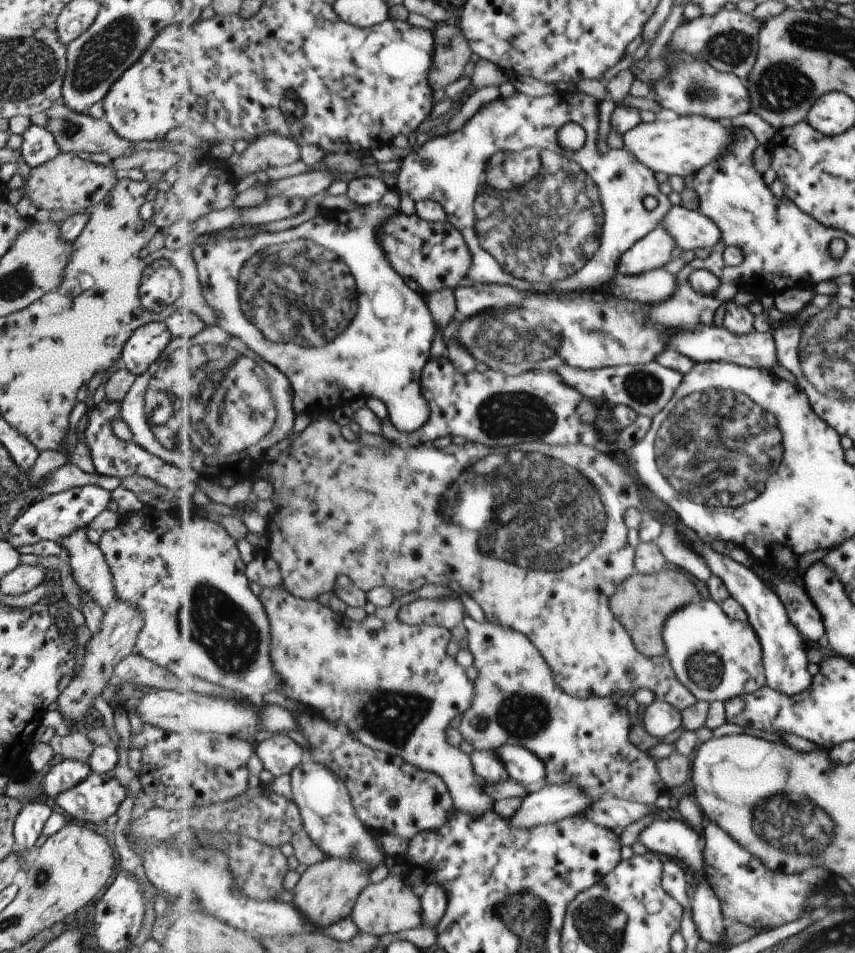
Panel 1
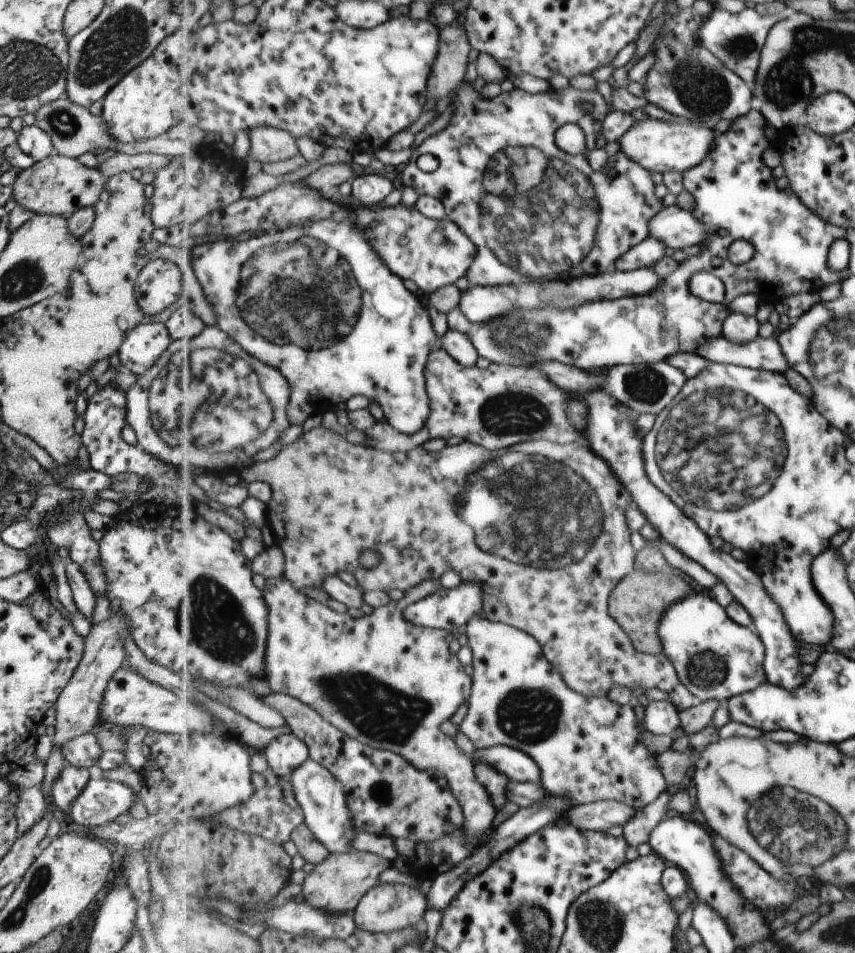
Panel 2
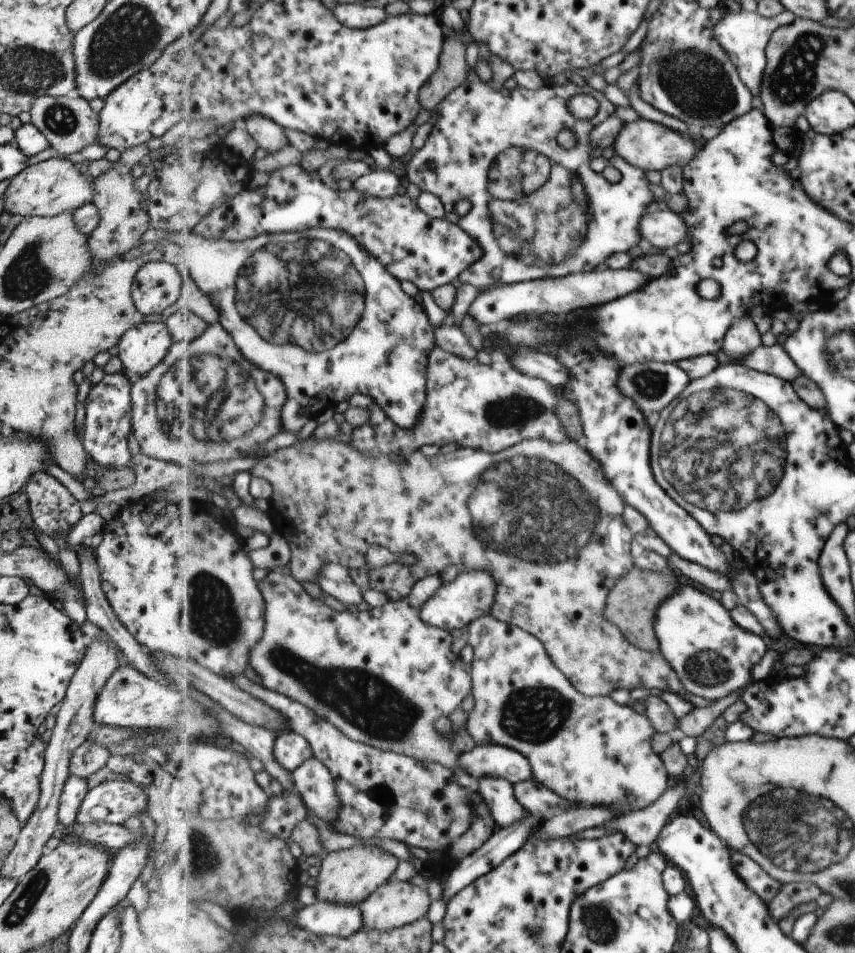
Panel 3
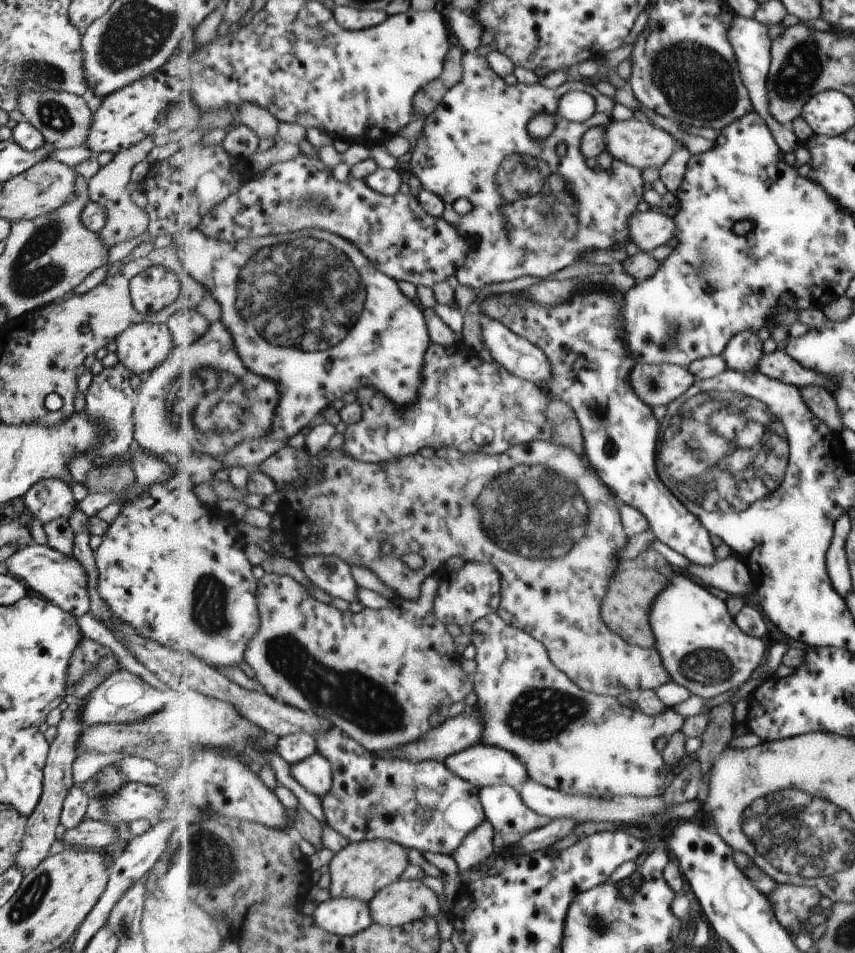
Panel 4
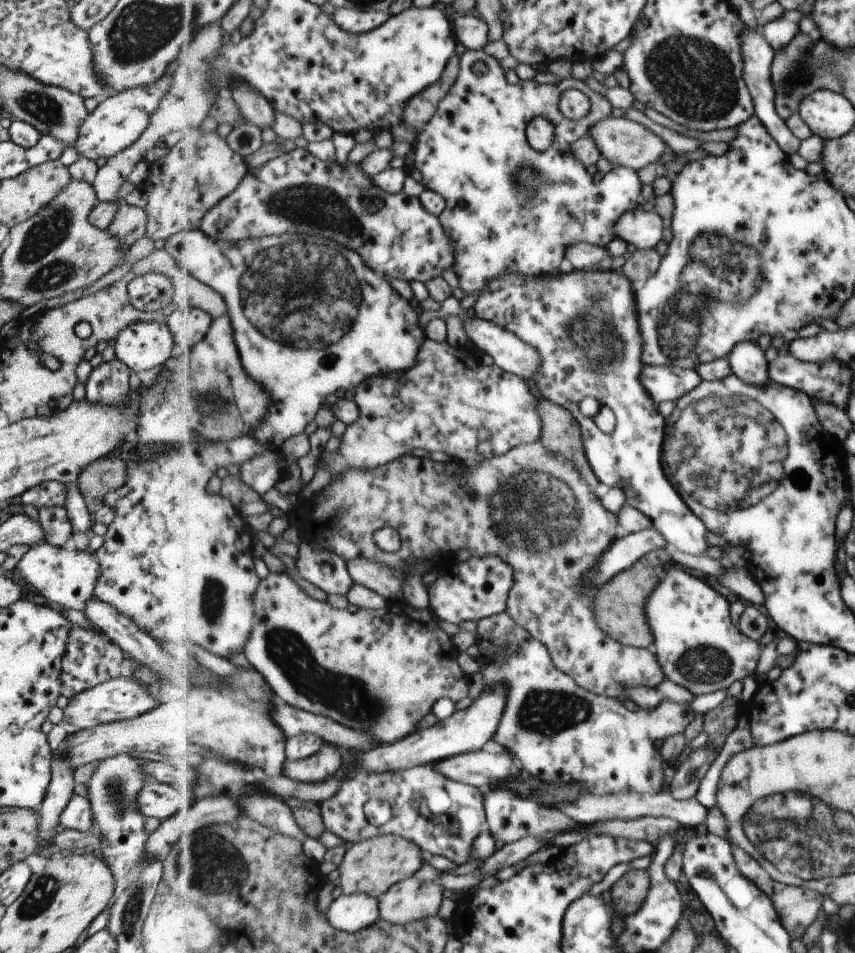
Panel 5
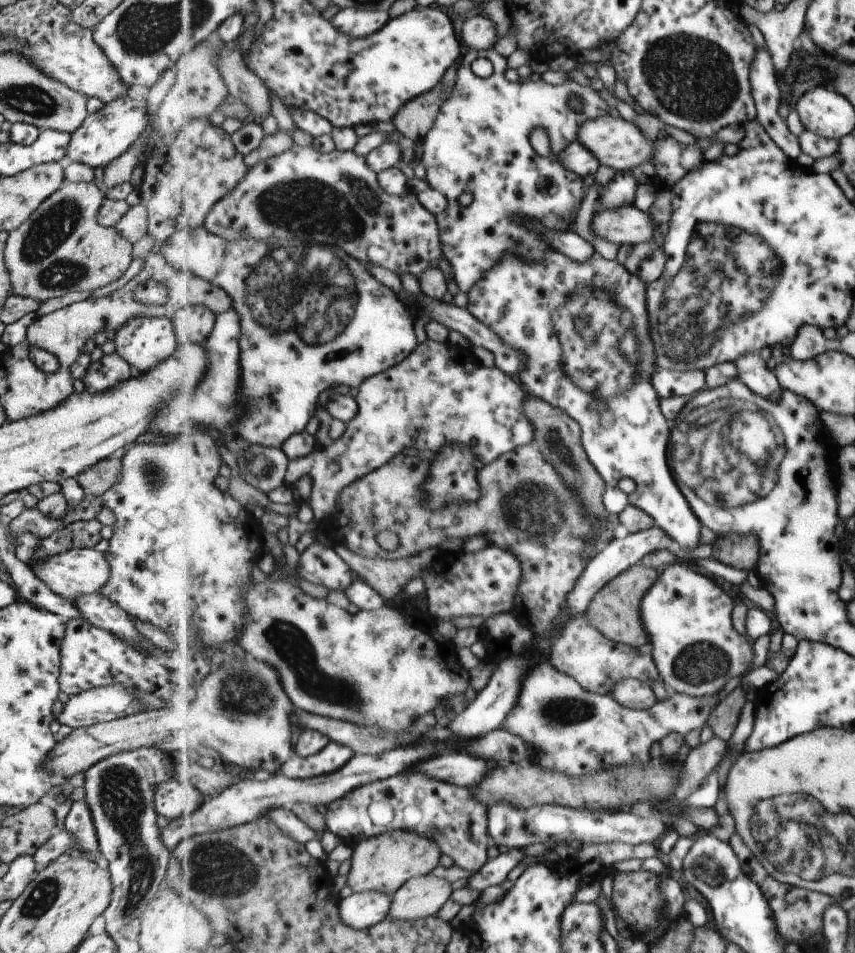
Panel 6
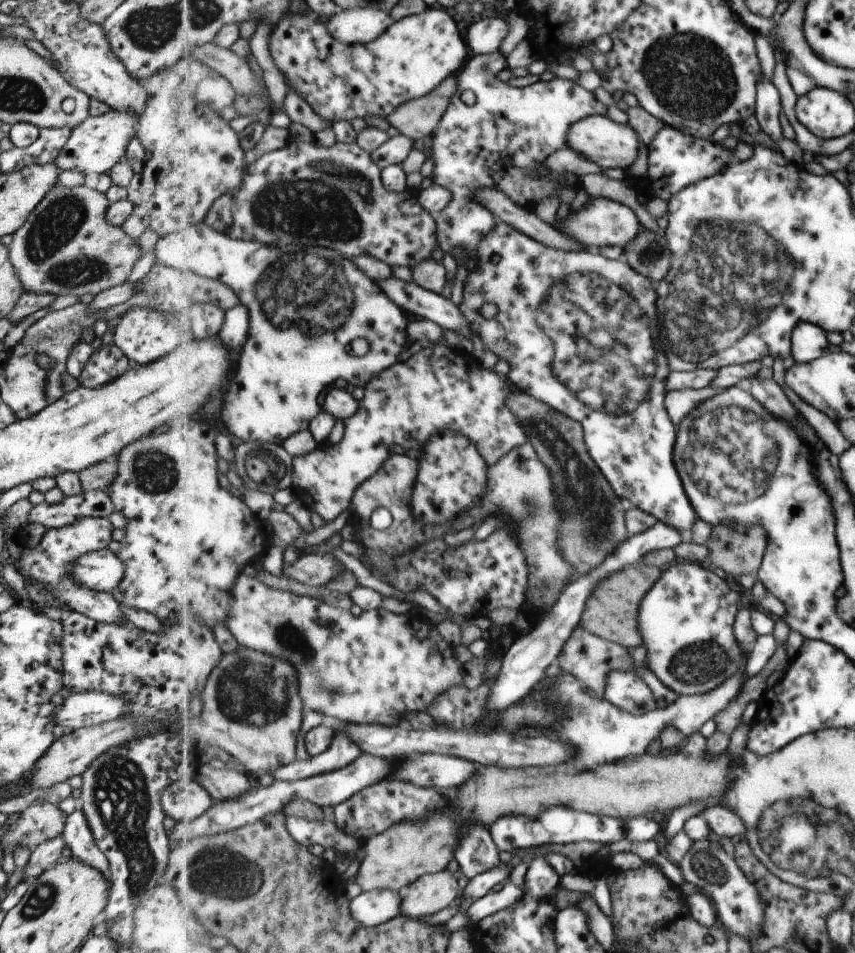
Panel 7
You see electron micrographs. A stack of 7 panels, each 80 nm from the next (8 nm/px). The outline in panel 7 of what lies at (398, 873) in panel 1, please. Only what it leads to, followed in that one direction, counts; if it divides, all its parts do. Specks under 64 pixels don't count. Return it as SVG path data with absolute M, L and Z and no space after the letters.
M447 869L422 876L410 886L409 896L404 898L402 914L414 919L431 916L457 903L462 893L457 876Z

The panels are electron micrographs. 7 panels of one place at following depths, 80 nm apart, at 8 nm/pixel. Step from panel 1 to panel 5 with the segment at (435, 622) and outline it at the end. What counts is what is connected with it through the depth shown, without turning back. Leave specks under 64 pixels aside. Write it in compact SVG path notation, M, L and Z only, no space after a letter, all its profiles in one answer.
M497 555L471 556L453 566L452 572L437 577L428 586L430 608L441 621L461 624L465 620L479 622L485 617L507 610L508 598L515 584L514 568Z

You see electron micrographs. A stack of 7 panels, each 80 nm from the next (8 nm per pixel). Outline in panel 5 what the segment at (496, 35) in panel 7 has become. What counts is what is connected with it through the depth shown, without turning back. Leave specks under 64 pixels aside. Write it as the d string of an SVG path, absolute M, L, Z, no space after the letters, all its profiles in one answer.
M465 13L455 15L455 23L457 27L457 40L463 44L463 48L479 50L485 48L489 43L489 26L487 22L477 13L466 15Z

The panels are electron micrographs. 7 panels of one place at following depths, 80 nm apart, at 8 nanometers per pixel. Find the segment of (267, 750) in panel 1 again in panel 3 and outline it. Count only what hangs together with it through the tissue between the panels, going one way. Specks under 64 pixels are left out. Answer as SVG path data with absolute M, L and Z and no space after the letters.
M291 730L278 736L274 755L284 769L293 772L314 756L314 750L306 736Z

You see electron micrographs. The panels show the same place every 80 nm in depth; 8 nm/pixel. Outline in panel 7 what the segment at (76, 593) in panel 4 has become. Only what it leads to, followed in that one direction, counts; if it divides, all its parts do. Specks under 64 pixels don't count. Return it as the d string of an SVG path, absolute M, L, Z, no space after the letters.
M101 549L76 559L70 573L83 586L110 593L122 578L124 566L115 553Z

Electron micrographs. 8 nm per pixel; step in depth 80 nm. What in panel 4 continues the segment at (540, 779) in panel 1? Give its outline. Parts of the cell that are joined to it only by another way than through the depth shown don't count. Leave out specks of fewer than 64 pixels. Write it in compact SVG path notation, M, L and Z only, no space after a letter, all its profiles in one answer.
M479 744L444 762L457 776L473 782L477 786L491 784L521 784L527 778L527 768L523 762L505 748Z

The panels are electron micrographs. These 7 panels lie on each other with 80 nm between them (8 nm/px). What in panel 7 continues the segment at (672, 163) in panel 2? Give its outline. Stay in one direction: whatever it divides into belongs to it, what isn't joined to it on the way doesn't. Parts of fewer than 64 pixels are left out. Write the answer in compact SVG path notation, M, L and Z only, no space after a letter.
M591 115L572 124L566 146L575 149L582 157L598 164L602 169L627 168L635 162L639 152L638 132L628 125L617 124L606 115Z

